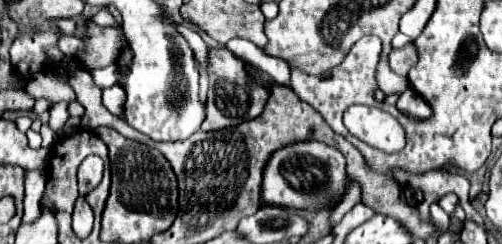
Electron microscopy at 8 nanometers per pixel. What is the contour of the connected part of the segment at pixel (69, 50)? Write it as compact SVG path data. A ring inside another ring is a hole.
M61 30L58 31L60 36L58 47L68 57L76 56L76 51L84 47L84 43L80 38L76 38L73 35L67 35Z

